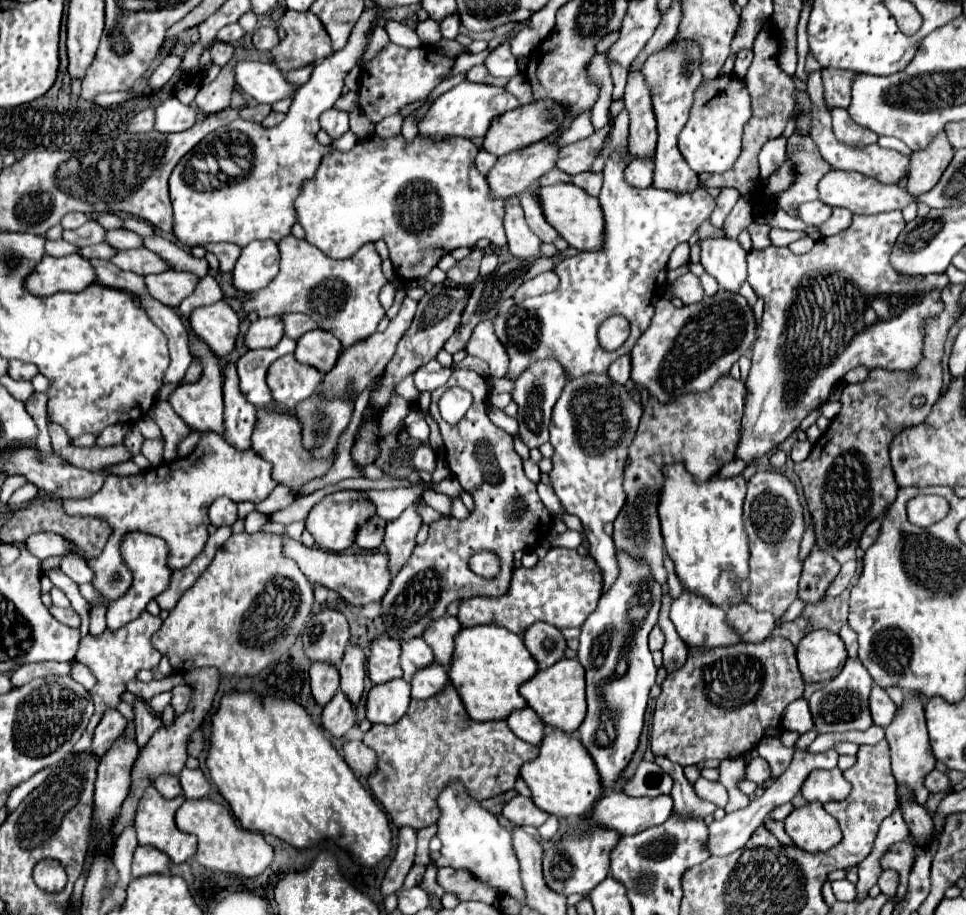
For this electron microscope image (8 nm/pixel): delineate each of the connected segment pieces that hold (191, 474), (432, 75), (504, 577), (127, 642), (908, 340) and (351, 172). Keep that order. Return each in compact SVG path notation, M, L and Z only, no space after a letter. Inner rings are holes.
M205 434L191 456L179 458L175 462L161 464L157 468L147 468L137 476L109 476L99 492L89 498L79 498L71 502L63 502L65 512L99 516L111 524L113 534L103 548L103 552L87 560L91 570L95 570L93 588L105 598L105 602L113 602L121 598L131 586L131 570L121 556L121 540L129 532L147 532L161 536L169 544L169 566L179 570L187 566L205 546L209 538L208 508L219 496L227 496L237 502L261 502L265 500L277 482L271 478L271 464L253 454L253 450L239 452L219 434Z
M387 44L371 62L361 66L361 88L359 88L359 106L369 120L375 124L385 116L397 114L399 108L411 104L415 100L423 100L429 92L449 74L453 66L453 58L437 54L429 46L421 48L403 48L397 44Z
M455 370L447 382L431 394L431 414L435 406L433 418L437 420L445 450L447 450L447 464L453 476L459 480L463 490L473 496L475 510L465 518L457 520L455 516L441 516L437 522L429 524L429 538L423 546L417 546L405 568L393 576L393 582L387 594L381 598L381 618L385 624L385 632L389 638L399 642L411 640L423 634L429 622L447 614L447 606L455 600L471 598L471 596L485 596L485 598L499 598L507 594L511 574L513 574L513 556L517 550L533 550L539 542L547 538L551 532L553 516L547 512L543 502L537 496L535 484L525 476L521 458L513 450L513 438L497 428L487 416L487 382L483 376L471 370ZM461 386L473 394L473 404L467 414L455 424L447 424L439 414L439 398L441 394L451 388ZM513 498L523 498L527 504L525 516L519 520L511 520L509 514L513 510ZM477 550L493 550L501 558L501 574L495 580L485 580L473 574L467 568L467 560Z
M141 612L141 616L137 620L131 620L129 624L125 624L117 632L105 630L105 634L99 636L99 638L87 636L87 638L81 640L81 646L79 646L79 652L77 652L75 660L79 660L81 664L85 664L91 670L91 674L97 678L97 686L91 692L91 698L95 702L95 714L93 714L87 730L79 738L79 742L73 746L75 754L89 750L93 730L95 730L97 722L101 720L101 714L103 714L105 706L115 708L119 704L119 696L121 696L121 692L125 692L125 684L129 680L133 680L139 670L151 670L159 664L161 654L151 646L151 636L159 628L161 628L161 618L159 616L151 616L149 612Z
M891 210L887 214L873 214L873 216L859 216L855 214L851 220L851 226L845 228L843 232L835 234L835 236L827 236L815 242L815 246L801 256L795 256L789 248L777 248L777 246L767 246L763 250L751 250L747 254L747 282L753 286L755 294L759 294L765 300L765 312L761 318L761 326L759 326L759 336L755 340L753 346L753 366L747 378L747 400L745 400L745 416L743 416L743 436L741 442L737 446L735 456L745 460L747 464L751 464L755 458L761 458L763 454L771 452L771 448L779 446L793 430L799 428L801 420L815 408L819 408L829 392L831 386L835 386L839 380L843 380L843 376L855 368L855 366L867 366L871 368L885 368L885 370L913 370L917 366L917 362L921 360L921 350L923 350L923 324L927 322L927 318L931 318L931 314L939 314L943 310L941 304L941 290L949 284L947 274L929 274L929 276L903 276L897 274L895 270L891 270L889 266L889 254L891 254L891 246L895 244L899 232L903 230L905 220L901 216L899 210ZM813 340L815 340L815 352L817 352L817 364L815 364L815 372L813 372Z
M369 134L361 140L357 140L357 144L349 150L349 152L339 152L339 150L333 150L331 154L327 154L323 158L323 162L319 164L319 170L315 174L315 178L311 182L305 182L303 186L303 194L295 200L295 208L297 208L297 218L299 218L299 224L303 226L305 230L305 240L313 246L317 246L321 252L325 252L327 256L331 258L351 258L363 244L367 242L375 242L375 240L385 240L387 246L389 246L389 254L391 254L391 262L393 262L393 268L397 272L397 276L405 282L411 282L411 280L417 280L417 278L425 278L427 272L437 266L439 258L449 254L453 248L459 248L459 246L475 246L479 240L487 238L491 240L491 244L495 246L505 246L507 240L505 240L505 228L503 228L503 214L505 214L505 200L495 200L489 196L489 186L486 178L479 173L474 164L474 159L471 156L475 156L477 152L477 146L469 140L469 138L443 138L439 142L435 142L433 138L423 138L423 136L415 136L413 142L407 142L401 134L397 136L391 136L391 138L381 138L377 134Z

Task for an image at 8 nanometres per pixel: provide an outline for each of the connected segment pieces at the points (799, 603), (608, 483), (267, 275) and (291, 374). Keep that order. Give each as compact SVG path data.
M797 598L797 600L789 606L789 610L785 612L785 616L783 616L781 620L783 620L783 622L791 622L791 620L795 620L795 618L803 612L803 608L805 608L805 606L807 606L807 602L803 602L801 598Z
M583 374L583 378L571 378L567 380L561 398L557 400L553 408L553 418L551 418L551 446L553 446L553 470L549 472L551 478L551 488L555 490L563 510L567 514L577 516L583 522L583 528L587 532L587 542L589 542L589 554L597 560L597 564L603 570L603 580L605 586L603 590L609 590L609 586L615 582L619 568L615 560L615 546L609 540L609 536L603 532L603 526L607 522L613 522L621 508L625 506L625 490L623 490L623 472L625 472L625 462L627 462L627 450L635 438L639 418L643 414L641 402L635 402L633 396L625 386L619 386L617 382L611 382L607 374Z
M255 240L243 248L235 268L233 286L243 292L257 292L265 288L279 270L279 250L275 242Z
M293 354L277 358L267 374L267 384L271 388L273 400L287 408L295 408L297 402L309 398L321 380L323 376L319 370L313 366L303 366L295 360Z

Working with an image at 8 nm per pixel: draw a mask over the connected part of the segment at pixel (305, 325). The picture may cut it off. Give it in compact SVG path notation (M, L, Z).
M283 314L281 320L285 324L285 336L295 338L295 340L299 340L309 330L319 330L321 328L317 322L307 318L307 314Z

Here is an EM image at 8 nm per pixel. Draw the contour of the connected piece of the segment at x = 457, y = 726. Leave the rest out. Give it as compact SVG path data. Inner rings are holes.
M447 686L435 698L411 700L407 714L397 724L391 726L373 724L371 730L363 736L363 742L377 754L375 772L367 776L367 784L373 796L387 810L387 814L397 826L413 826L415 830L421 830L437 822L439 818L437 794L449 784L449 780L461 780L475 800L485 800L511 790L519 778L521 766L539 754L539 748L517 738L505 720L501 722L471 720L453 686Z

